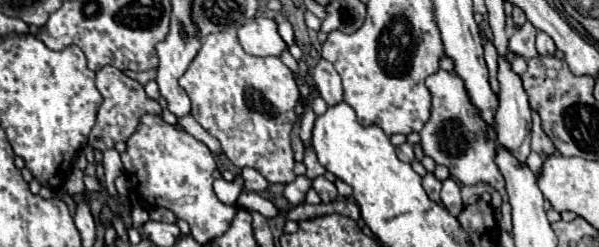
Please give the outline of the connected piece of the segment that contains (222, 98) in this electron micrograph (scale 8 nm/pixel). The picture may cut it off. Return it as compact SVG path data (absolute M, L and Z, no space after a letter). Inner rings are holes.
M234 32L210 34L202 40L202 48L180 78L180 86L192 100L194 120L218 138L226 158L236 168L250 166L272 184L296 180L290 134L300 90L294 74L280 58L246 54Z

